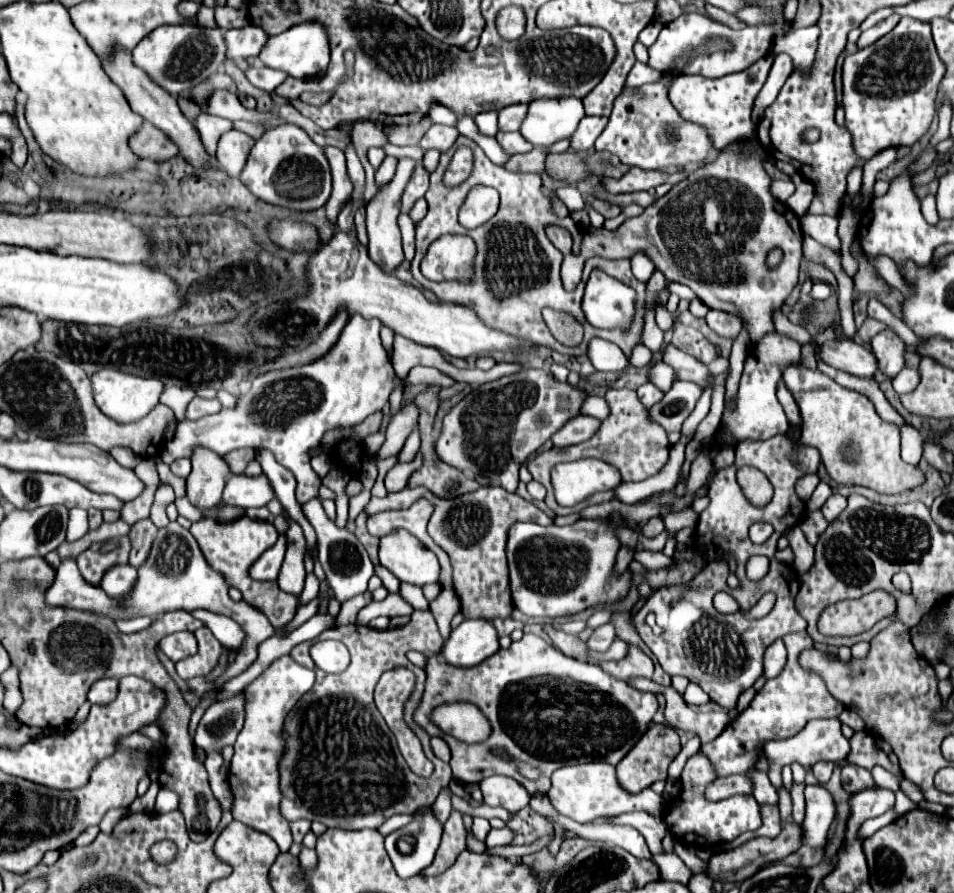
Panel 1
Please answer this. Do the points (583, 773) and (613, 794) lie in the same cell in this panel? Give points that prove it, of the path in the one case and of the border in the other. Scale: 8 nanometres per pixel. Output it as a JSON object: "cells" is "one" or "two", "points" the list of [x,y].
{"cells":"one","points":[[593,789]]}

